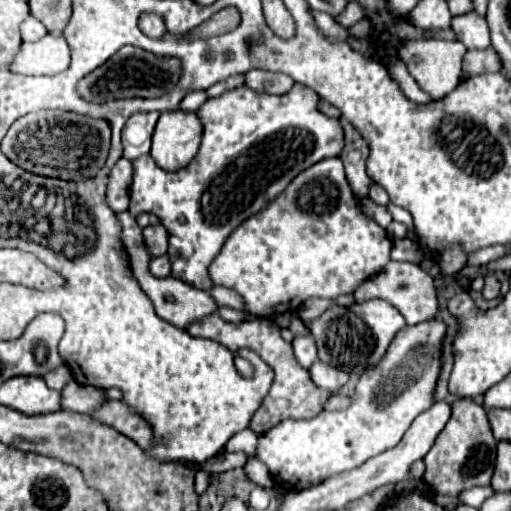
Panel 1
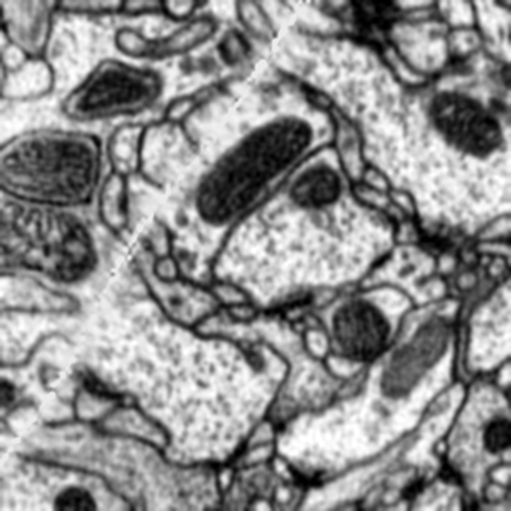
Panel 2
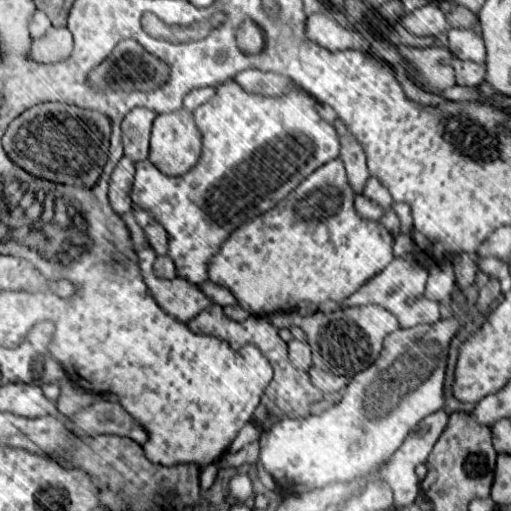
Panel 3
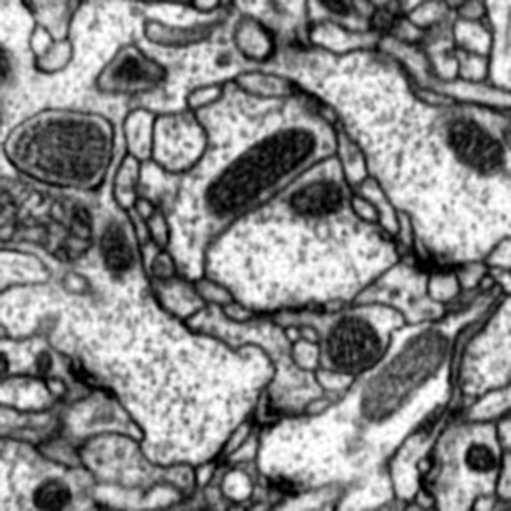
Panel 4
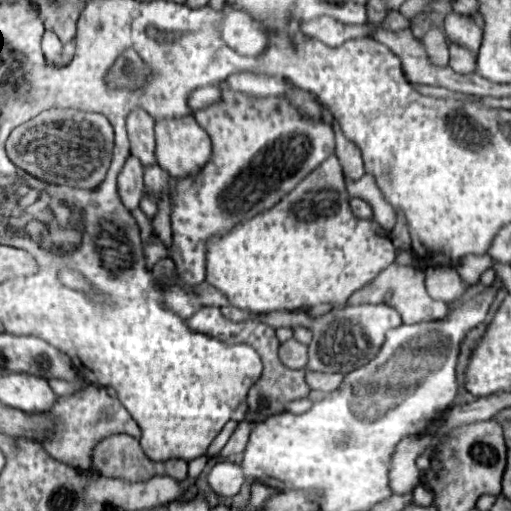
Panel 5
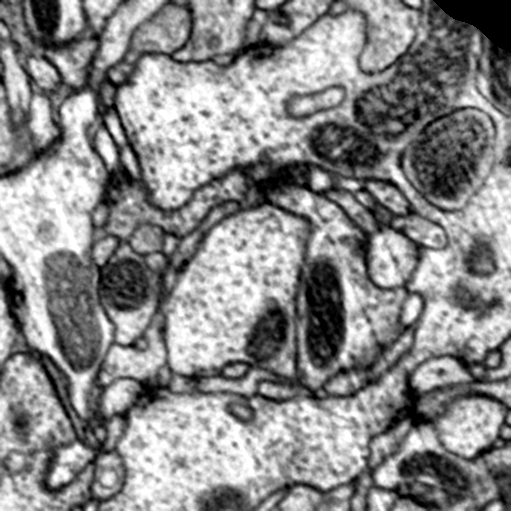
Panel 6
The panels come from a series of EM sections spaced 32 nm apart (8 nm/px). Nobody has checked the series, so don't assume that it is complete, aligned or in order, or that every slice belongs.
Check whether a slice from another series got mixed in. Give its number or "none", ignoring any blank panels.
none

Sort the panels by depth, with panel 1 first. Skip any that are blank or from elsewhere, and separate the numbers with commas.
1, 2, 3, 4, 5, 6

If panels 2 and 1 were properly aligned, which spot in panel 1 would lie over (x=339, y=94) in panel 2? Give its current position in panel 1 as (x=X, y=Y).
(x=348, y=106)

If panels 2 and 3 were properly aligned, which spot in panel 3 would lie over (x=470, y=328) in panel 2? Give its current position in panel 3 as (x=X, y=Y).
(x=457, y=356)

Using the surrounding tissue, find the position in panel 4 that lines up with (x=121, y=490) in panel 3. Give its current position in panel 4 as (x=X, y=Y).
(x=119, y=488)

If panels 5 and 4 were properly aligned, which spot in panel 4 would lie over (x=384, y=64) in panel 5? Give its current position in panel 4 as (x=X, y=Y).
(x=391, y=72)

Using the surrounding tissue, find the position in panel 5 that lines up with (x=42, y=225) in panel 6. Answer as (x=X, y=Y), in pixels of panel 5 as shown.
(x=340, y=448)

